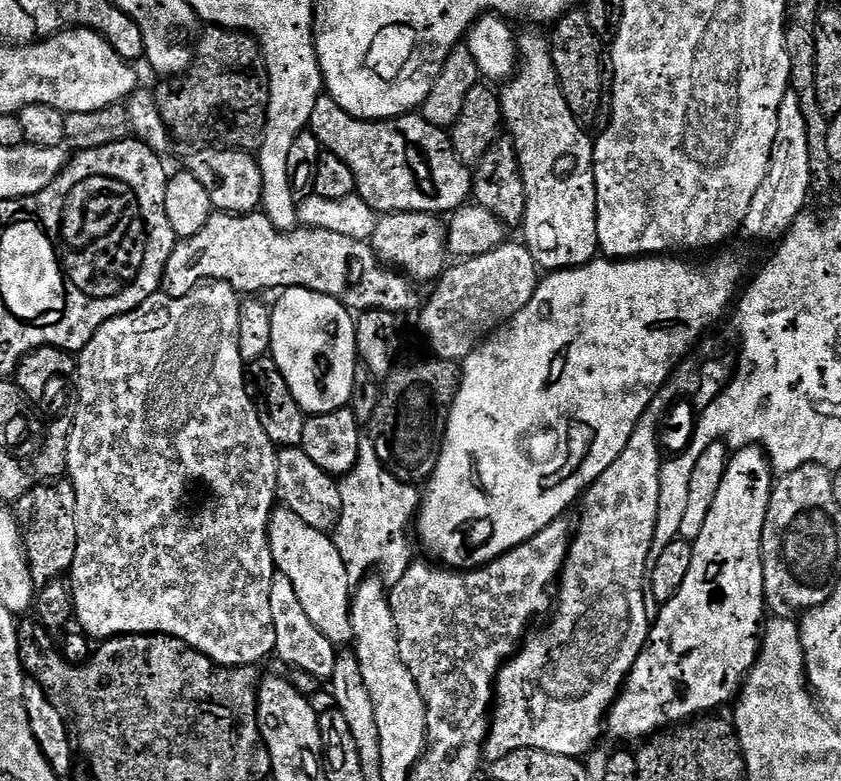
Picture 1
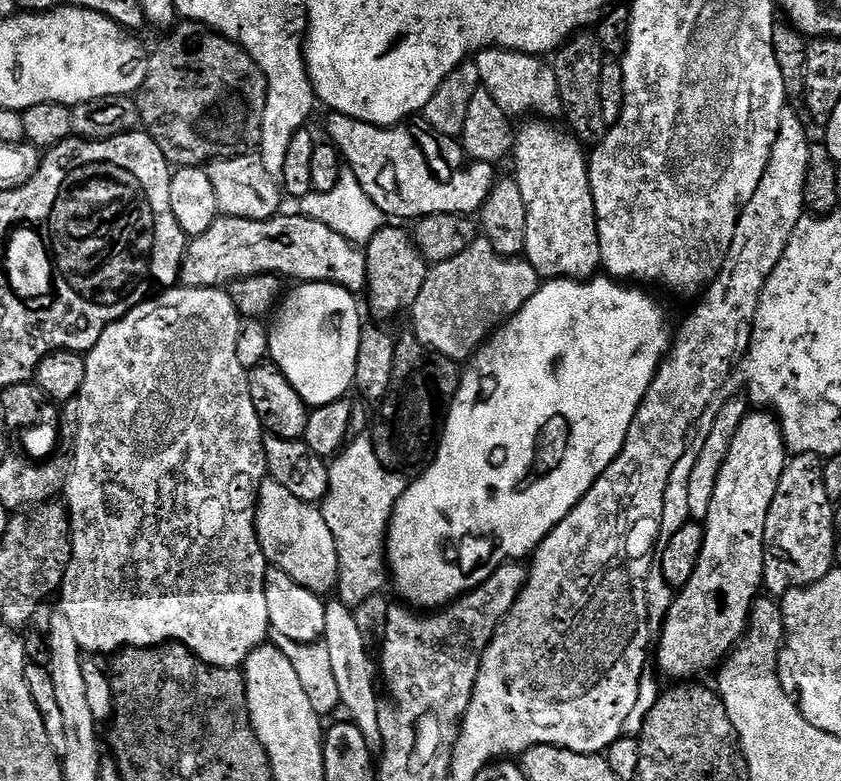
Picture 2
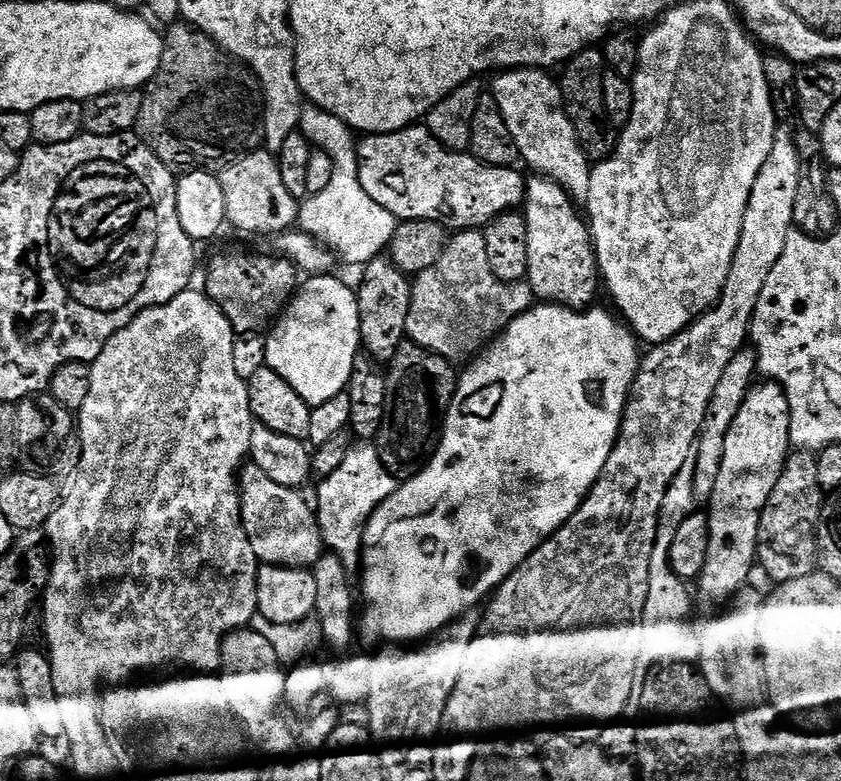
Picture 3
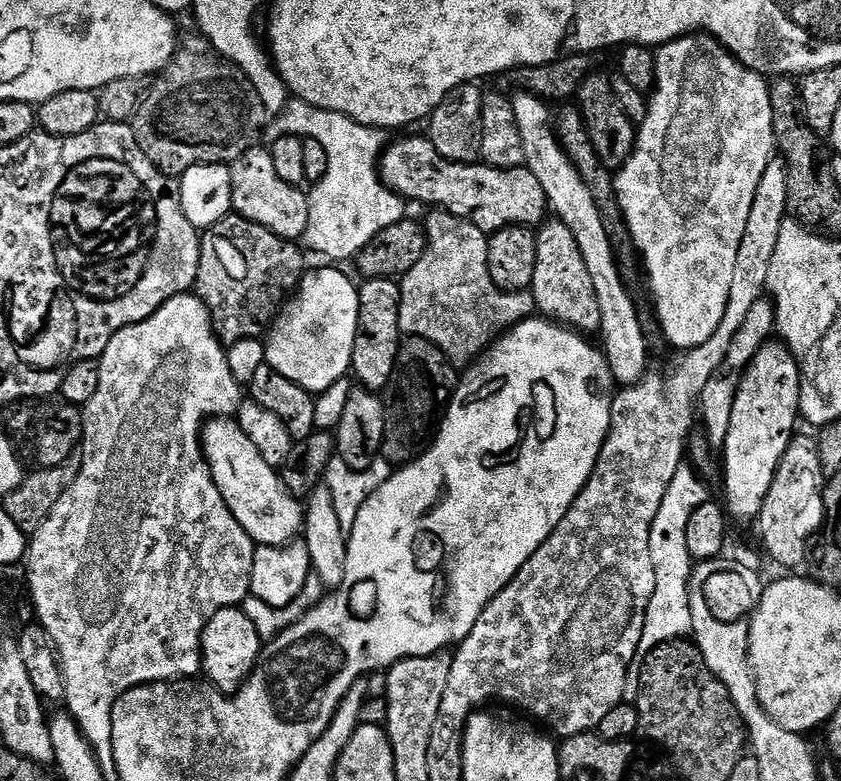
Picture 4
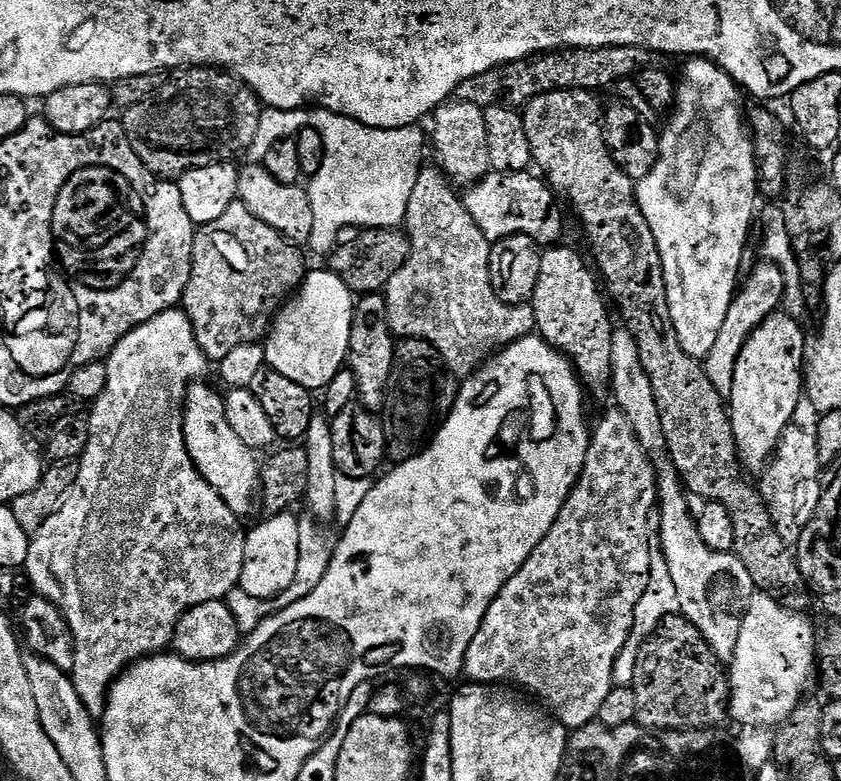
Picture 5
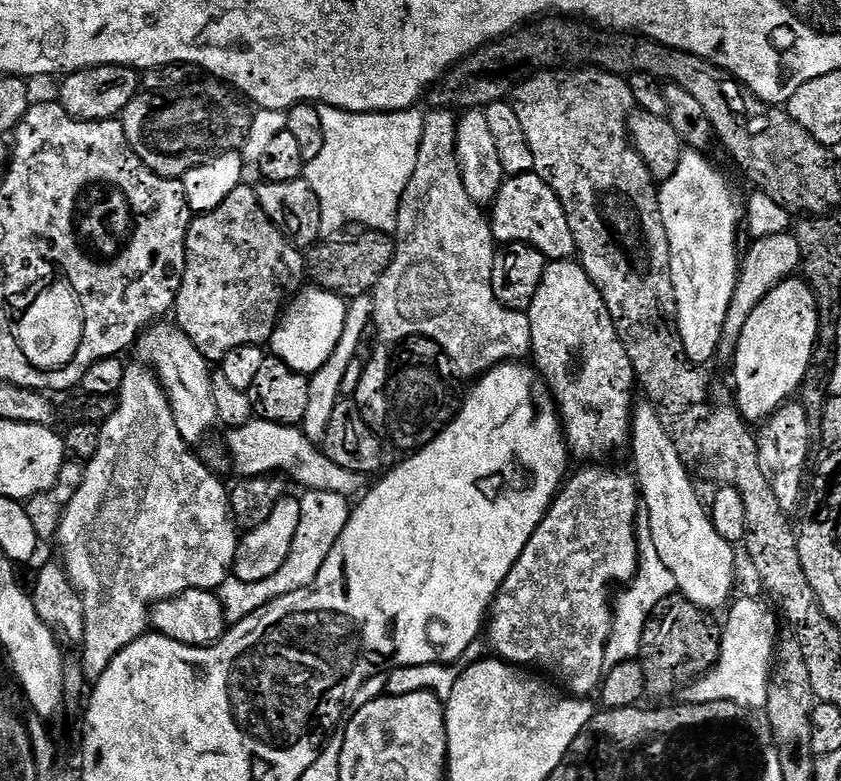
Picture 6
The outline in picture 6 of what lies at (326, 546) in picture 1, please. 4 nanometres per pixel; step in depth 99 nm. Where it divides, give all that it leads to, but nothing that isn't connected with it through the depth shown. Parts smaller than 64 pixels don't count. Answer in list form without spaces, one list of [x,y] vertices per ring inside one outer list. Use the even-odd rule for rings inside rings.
[[[166,322],[152,324],[139,337],[139,359],[156,373],[156,379],[168,395],[174,422],[178,422],[178,434],[182,434],[187,444],[196,446],[196,443],[218,424],[218,409],[212,396],[213,373],[208,372],[210,361],[196,349],[194,342],[190,342],[187,334],[181,332],[175,323],[164,323]]]

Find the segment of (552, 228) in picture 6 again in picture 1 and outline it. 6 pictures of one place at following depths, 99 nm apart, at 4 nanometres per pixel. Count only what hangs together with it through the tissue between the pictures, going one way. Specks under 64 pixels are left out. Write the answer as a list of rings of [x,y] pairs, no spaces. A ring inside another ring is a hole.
[[[321,94],[312,111],[310,131],[325,152],[333,152],[346,164],[356,179],[356,192],[377,214],[389,212],[430,212],[451,214],[472,195],[473,169],[463,164],[450,147],[450,140],[441,129],[426,122],[423,115],[405,114],[391,120],[362,120],[351,116],[338,102]]]

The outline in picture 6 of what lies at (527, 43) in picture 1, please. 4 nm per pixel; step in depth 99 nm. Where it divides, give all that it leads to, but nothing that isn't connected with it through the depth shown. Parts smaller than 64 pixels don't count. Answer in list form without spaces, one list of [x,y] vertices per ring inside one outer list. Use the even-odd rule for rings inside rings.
[[[575,259],[554,260],[549,263],[544,272],[542,282],[538,286],[538,294],[534,294],[534,302],[528,307],[527,316],[530,322],[530,334],[532,335],[532,346],[530,349],[531,359],[534,361],[534,367],[541,376],[544,377],[544,383],[548,385],[548,391],[552,393],[552,399],[556,401],[558,415],[564,425],[564,438],[568,441],[568,450],[573,457],[576,456],[580,462],[600,462],[603,456],[608,456],[611,452],[616,452],[619,448],[627,449],[632,438],[632,409],[634,399],[632,400],[632,391],[637,391],[638,381],[636,372],[632,369],[630,358],[626,354],[623,342],[618,338],[616,327],[612,321],[612,312],[606,308],[606,302],[603,301],[602,294],[594,286],[594,282],[586,274],[586,270]]]

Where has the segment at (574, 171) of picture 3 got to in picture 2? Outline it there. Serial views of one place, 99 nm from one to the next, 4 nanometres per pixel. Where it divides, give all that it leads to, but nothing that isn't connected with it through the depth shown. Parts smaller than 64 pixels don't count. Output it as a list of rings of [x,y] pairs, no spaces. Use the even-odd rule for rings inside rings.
[[[486,48],[476,53],[474,62],[478,66],[481,85],[487,92],[494,94],[494,102],[502,106],[509,118],[556,118],[552,116],[559,117],[563,113],[558,78],[547,59],[511,52],[505,48]]]

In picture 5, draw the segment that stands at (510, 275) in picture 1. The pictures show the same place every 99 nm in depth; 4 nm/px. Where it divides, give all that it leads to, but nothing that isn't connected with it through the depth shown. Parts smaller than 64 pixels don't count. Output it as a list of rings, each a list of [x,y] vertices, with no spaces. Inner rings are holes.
[[[421,167],[414,182],[414,194],[410,194],[407,206],[409,223],[406,231],[414,238],[407,264],[390,278],[384,295],[390,310],[388,327],[399,339],[421,339],[431,342],[444,359],[449,372],[458,380],[473,375],[497,351],[507,348],[513,342],[531,335],[536,329],[536,315],[531,303],[512,305],[502,302],[494,293],[490,282],[490,254],[492,242],[485,238],[470,210],[466,210],[461,193],[455,192],[453,181],[447,172],[439,167]]]

